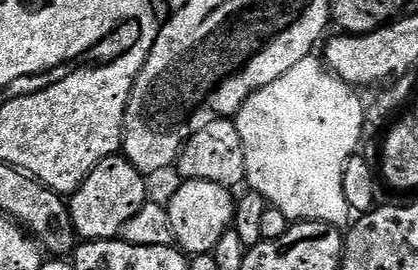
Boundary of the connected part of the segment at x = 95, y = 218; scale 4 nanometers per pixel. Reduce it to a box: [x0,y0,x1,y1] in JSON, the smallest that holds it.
[70,155,149,241]

